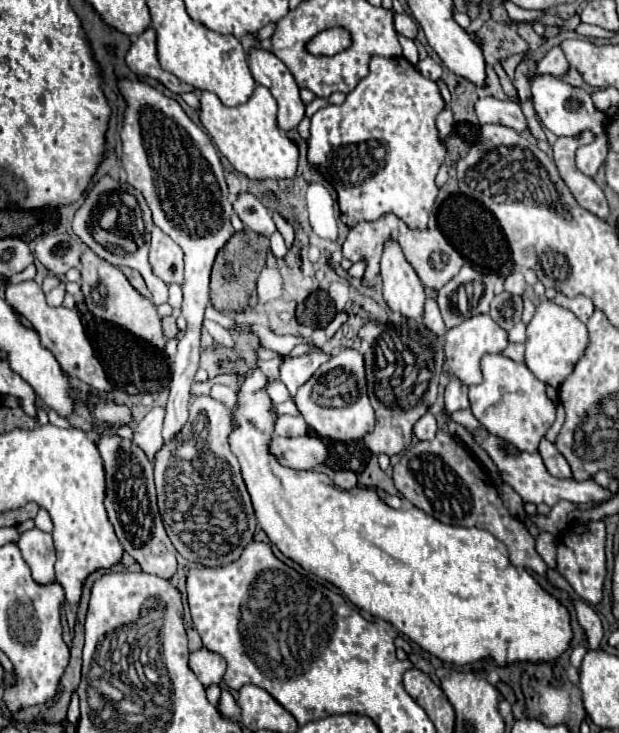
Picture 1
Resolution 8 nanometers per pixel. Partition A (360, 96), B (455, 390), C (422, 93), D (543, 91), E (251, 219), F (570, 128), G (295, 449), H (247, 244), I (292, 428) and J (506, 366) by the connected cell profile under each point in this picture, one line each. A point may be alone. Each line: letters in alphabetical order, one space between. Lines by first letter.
A C
B
D F
E
G
H
I
J

